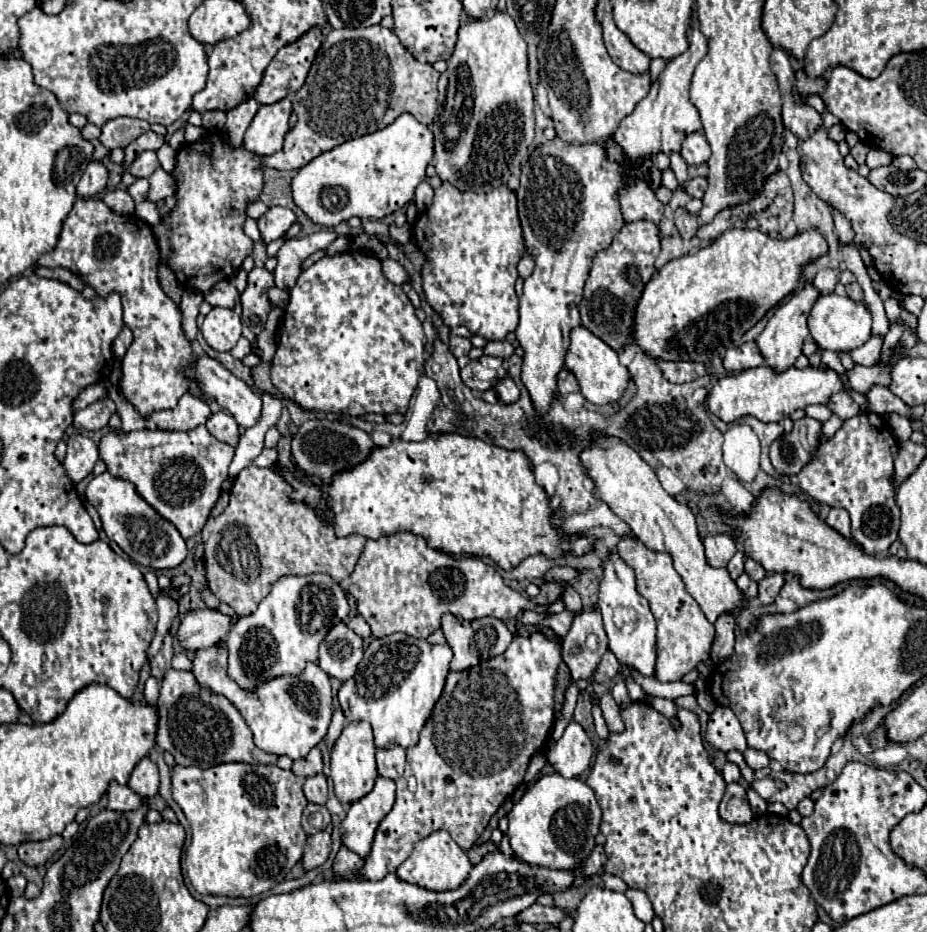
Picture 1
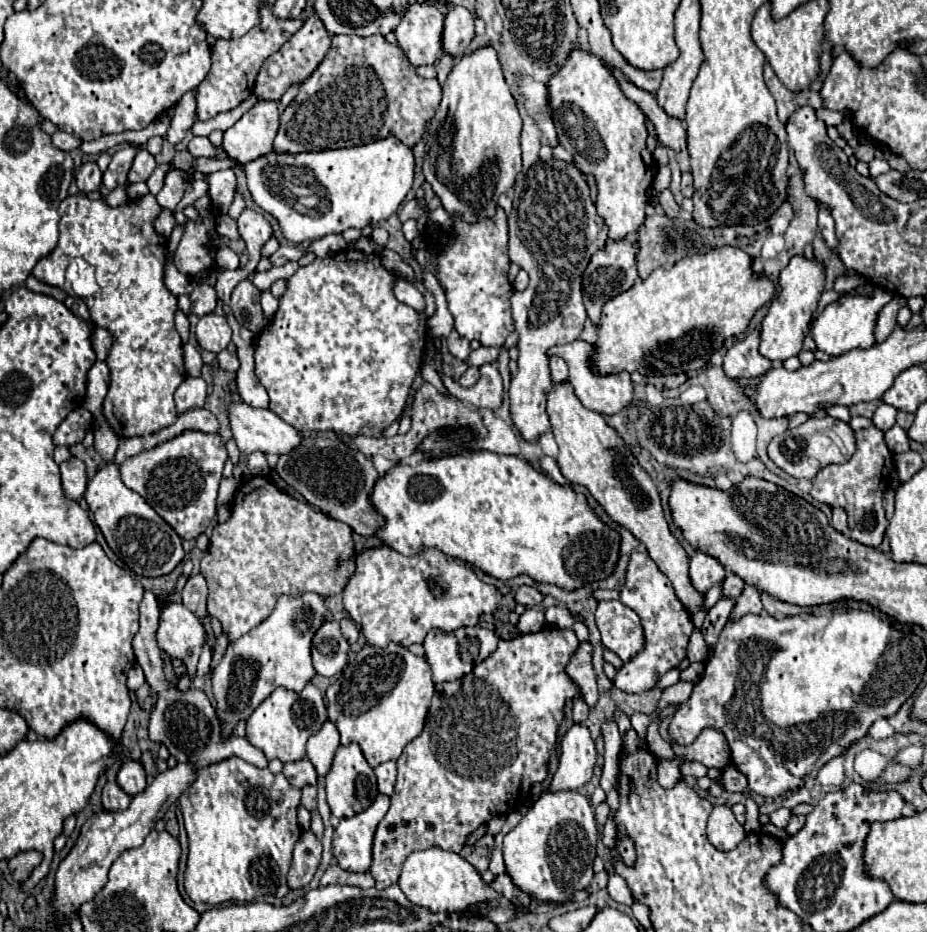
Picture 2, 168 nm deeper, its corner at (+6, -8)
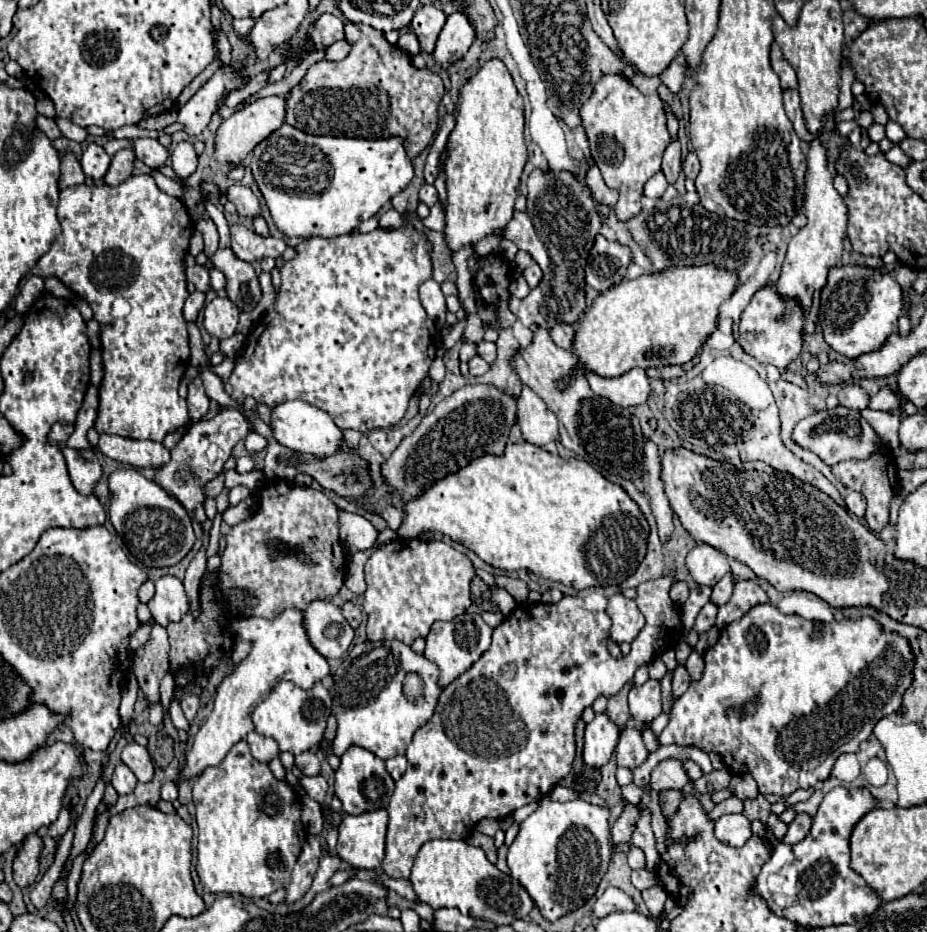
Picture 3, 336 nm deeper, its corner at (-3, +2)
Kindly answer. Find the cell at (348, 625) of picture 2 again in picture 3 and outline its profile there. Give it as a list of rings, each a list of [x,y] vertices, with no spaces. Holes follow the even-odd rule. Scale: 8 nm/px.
[[[346,602],[346,604],[342,606],[342,614],[344,614],[344,618],[350,622],[352,628],[358,628],[358,624],[360,624],[360,620],[362,620],[362,612],[360,612],[360,608],[358,608],[356,604]]]

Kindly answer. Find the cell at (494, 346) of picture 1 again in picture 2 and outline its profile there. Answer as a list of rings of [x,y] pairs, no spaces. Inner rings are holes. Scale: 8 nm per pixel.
[[[479,348],[479,350],[473,350],[471,354],[469,354],[469,358],[465,360],[469,366],[483,366],[483,364],[495,364],[497,362],[497,358],[499,358],[499,348]]]

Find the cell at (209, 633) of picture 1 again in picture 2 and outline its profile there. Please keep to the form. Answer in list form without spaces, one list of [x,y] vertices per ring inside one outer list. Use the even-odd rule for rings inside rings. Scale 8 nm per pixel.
[[[161,604],[161,620],[157,630],[157,642],[171,660],[181,660],[187,666],[192,679],[197,670],[199,654],[207,642],[207,632],[191,610],[183,604]]]

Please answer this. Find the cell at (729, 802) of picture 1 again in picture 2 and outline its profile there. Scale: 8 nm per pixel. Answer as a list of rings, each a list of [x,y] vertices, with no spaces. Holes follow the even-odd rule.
[[[719,804],[709,816],[707,838],[719,850],[733,850],[745,838],[745,828],[735,820],[729,806]]]

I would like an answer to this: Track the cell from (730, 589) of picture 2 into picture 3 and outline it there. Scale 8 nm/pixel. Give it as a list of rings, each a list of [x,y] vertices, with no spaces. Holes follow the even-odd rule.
[[[726,574],[718,584],[712,586],[712,594],[710,594],[710,602],[716,604],[716,606],[722,606],[730,600],[730,594],[732,594],[732,588],[734,588],[734,582],[730,582],[730,574]]]

